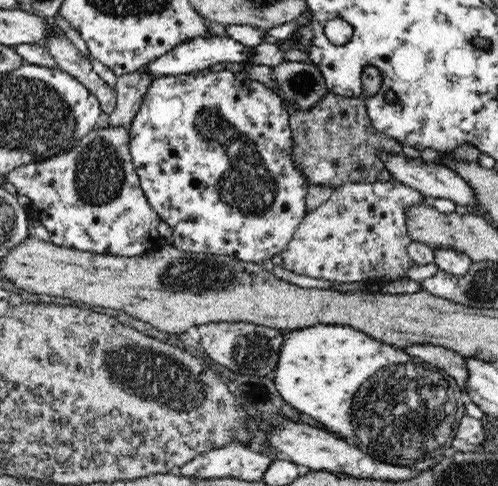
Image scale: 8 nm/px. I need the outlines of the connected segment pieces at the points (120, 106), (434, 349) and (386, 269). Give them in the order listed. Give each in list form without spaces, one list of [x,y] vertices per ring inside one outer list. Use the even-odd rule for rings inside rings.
[[[144,67],[130,74],[117,77],[114,92],[116,93],[116,108],[109,114],[109,126],[118,128],[131,126],[132,119],[140,108],[148,84],[154,78],[146,75]]]
[[[408,345],[406,352],[444,369],[458,383],[462,392],[467,392],[469,372],[464,357],[452,350],[434,345]]]
[[[394,178],[389,179],[386,182],[379,180],[373,183],[347,182],[334,189],[334,192],[332,193],[329,200],[326,200],[326,202],[321,206],[318,206],[318,208],[307,212],[306,216],[302,218],[302,222],[297,226],[290,242],[284,246],[282,252],[279,252],[279,256],[282,258],[281,266],[283,266],[285,270],[290,270],[290,272],[300,274],[301,276],[310,276],[310,278],[318,278],[336,284],[352,284],[375,277],[384,278],[385,280],[405,277],[408,270],[410,270],[412,266],[415,266],[415,262],[410,258],[407,251],[408,245],[413,241],[408,236],[407,211],[410,210],[410,208],[414,208],[414,206],[430,206],[432,203],[431,199],[424,197],[419,190],[416,190],[411,186],[406,186]]]

